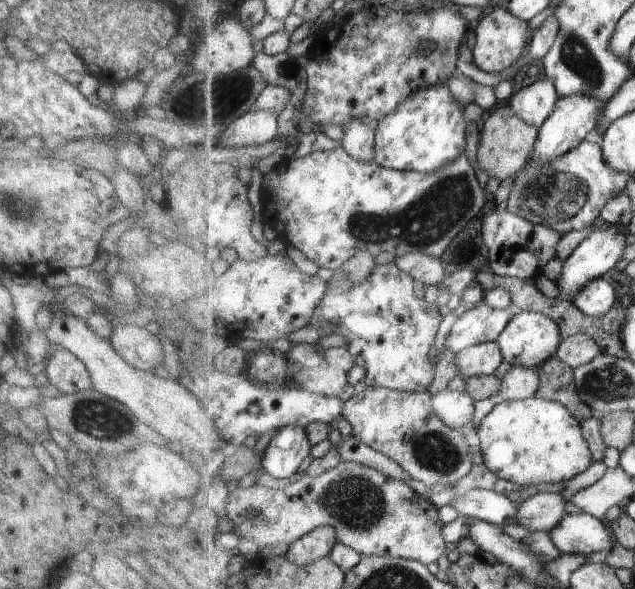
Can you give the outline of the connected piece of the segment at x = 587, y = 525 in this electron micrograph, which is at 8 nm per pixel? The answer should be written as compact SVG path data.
M583 511L567 513L548 533L562 554L589 555L599 550L611 553L619 545L614 534L609 534L603 520Z

